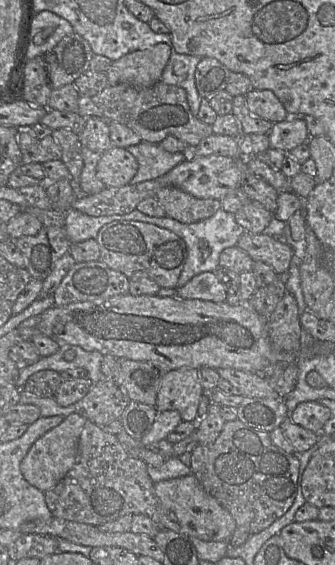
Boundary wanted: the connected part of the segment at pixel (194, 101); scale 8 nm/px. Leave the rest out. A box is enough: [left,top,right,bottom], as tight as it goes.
[160,49,204,115]

